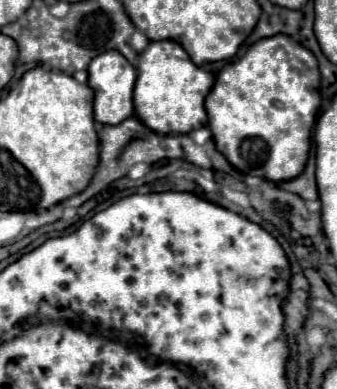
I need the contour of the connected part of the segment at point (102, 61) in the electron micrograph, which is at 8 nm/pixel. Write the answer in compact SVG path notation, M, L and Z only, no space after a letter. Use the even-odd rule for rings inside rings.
M107 50L95 56L89 64L89 86L95 92L93 108L95 120L101 124L119 124L125 118L133 116L133 86L137 80L135 68L127 62L127 58L117 50Z

